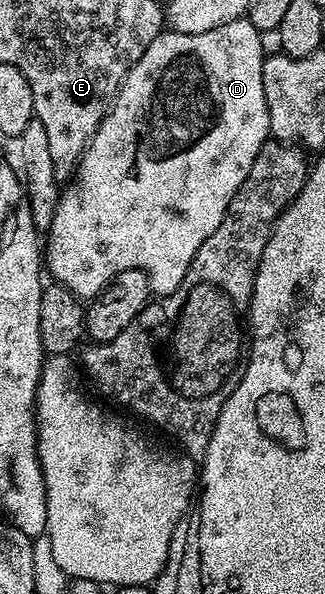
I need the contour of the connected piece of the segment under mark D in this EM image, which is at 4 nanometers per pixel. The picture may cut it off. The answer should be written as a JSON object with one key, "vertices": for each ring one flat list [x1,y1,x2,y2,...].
{"vertices":[[237,17,232,23,224,23,220,27,216,27,212,31,204,31,200,35,184,35,173,31,163,31,158,34,156,39,152,39,152,43,148,43,148,51,144,51,144,55,140,55,138,62,128,71,128,75,122,80,122,86,118,88,118,93,114,96,114,104,111,105,106,118,100,123,98,130,92,135,90,144,86,150,82,152,82,158,78,160,78,168,76,176,72,183,67,184,61,190,58,206,56,207,56,215,52,215,52,223,49,229,44,233,44,265,57,284,63,285,68,291,72,291,75,297,79,299,92,299,104,288,111,279,116,275,120,275,120,271,128,271,129,269,139,269,146,273,146,278,150,281,151,290,158,297,167,297,172,291,176,291,176,287,180,287,180,283,184,279,184,275,188,271,188,267,192,263,192,259,196,255,196,251,200,251,200,243,204,243,204,239,208,239,208,235,212,235,212,231,216,231,216,227,220,227,220,219,224,219,224,215,228,211,228,203,232,203,232,199,236,195,236,191,240,191,240,183,244,183,244,179,248,179,248,171,252,171,252,163,256,163,256,155,260,151,260,147,270,137,270,120,268,119,268,103,264,99,264,75,262,74,262,63,264,54,262,51,262,35,256,27,252,27,252,23,246,17]]}

